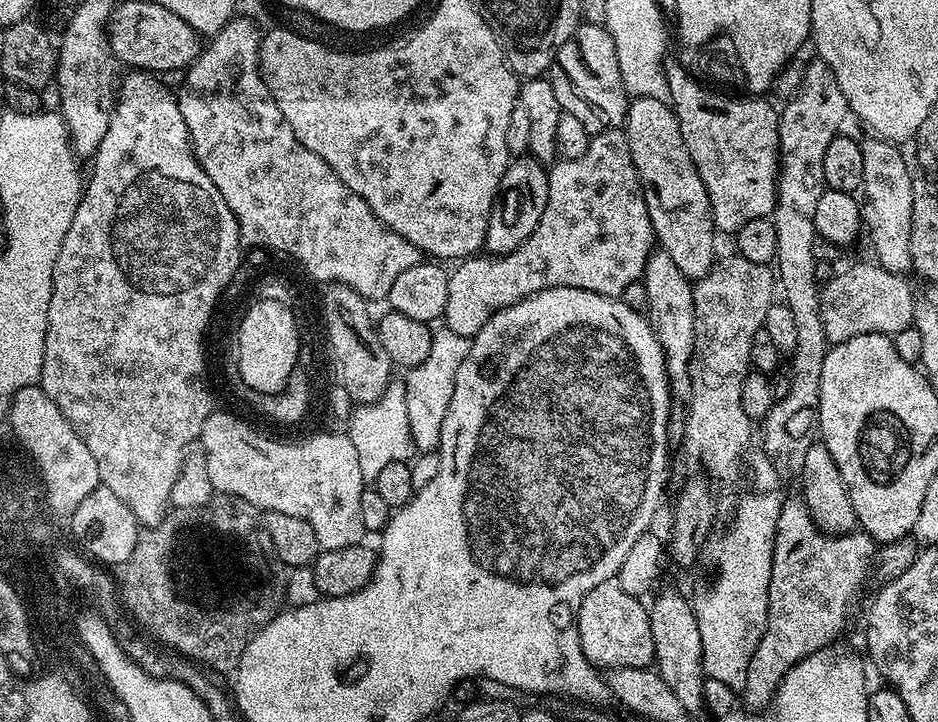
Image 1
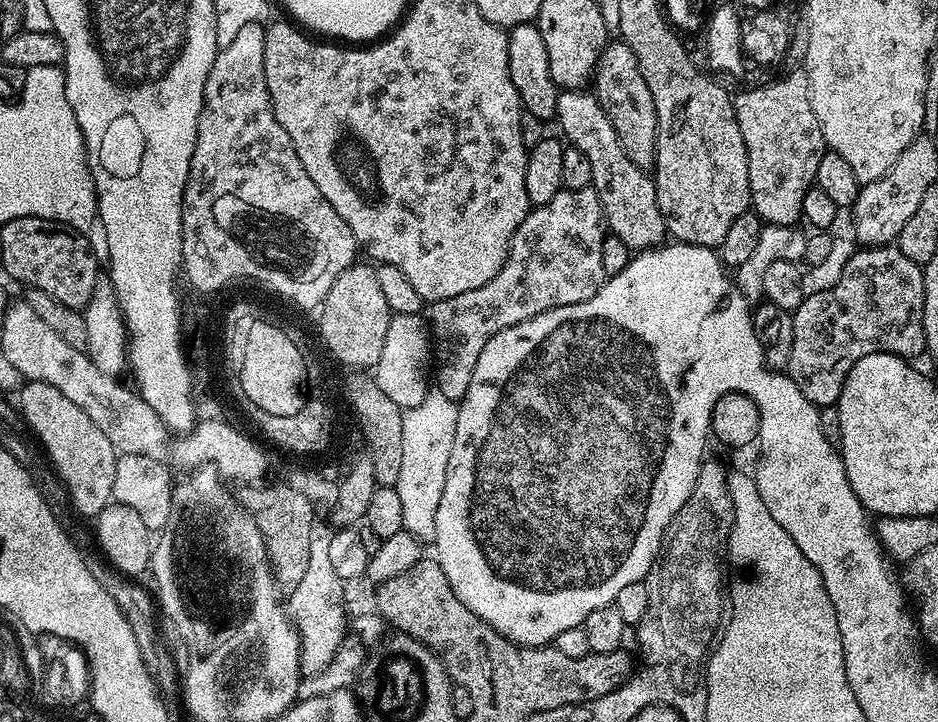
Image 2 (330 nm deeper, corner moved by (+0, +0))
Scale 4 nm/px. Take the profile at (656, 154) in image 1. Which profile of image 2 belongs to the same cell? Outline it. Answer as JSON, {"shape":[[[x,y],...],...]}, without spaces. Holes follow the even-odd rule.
{"shape":[[[616,38],[604,45],[596,63],[595,84],[595,98],[606,118],[610,118],[610,126],[614,126],[618,142],[622,142],[622,150],[626,150],[626,158],[630,158],[634,166],[651,169],[656,163],[658,126],[654,97],[650,95],[650,86],[646,86],[646,78],[642,78],[642,70],[638,70],[638,58],[634,58],[634,50],[630,50],[630,46],[626,46],[623,40]]]}

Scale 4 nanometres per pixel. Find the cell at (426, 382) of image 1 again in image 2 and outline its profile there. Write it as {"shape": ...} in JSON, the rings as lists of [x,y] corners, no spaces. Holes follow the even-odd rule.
{"shape":[[[430,390],[418,406],[403,409],[402,470],[398,473],[398,498],[402,502],[404,531],[421,542],[436,539],[438,502],[442,502],[442,486],[446,484],[446,466],[454,446],[454,430],[458,426],[457,401],[446,394]]]}

